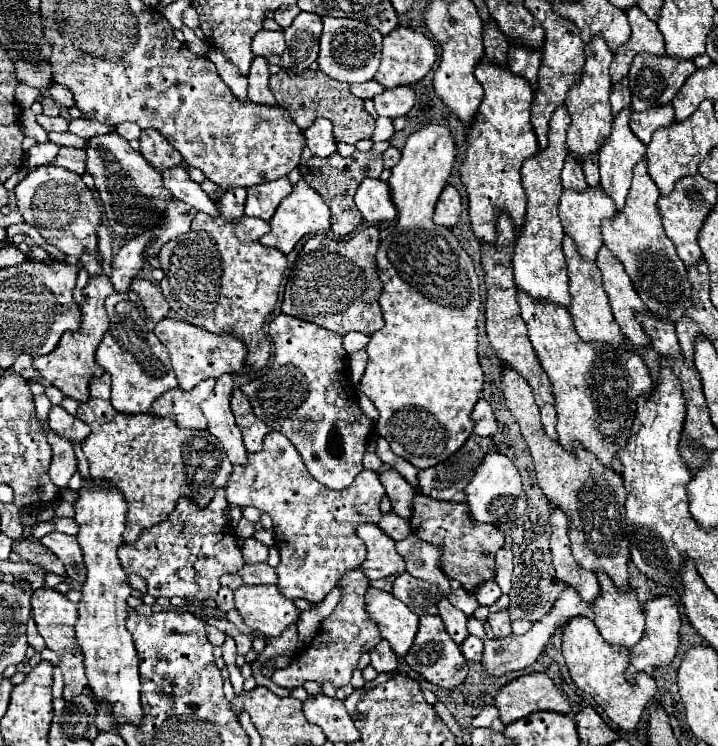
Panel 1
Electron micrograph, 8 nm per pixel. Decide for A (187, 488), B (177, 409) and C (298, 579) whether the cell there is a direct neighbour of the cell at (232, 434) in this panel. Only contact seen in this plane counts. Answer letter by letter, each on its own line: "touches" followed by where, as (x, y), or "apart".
A: touches (221, 445)
B: touches (203, 401)
C: touches (243, 463)

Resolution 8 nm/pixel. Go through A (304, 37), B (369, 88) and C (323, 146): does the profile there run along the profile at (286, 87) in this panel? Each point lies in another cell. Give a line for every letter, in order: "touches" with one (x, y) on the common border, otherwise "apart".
A: touches (292, 74)
B: touches (354, 95)
C: touches (330, 123)

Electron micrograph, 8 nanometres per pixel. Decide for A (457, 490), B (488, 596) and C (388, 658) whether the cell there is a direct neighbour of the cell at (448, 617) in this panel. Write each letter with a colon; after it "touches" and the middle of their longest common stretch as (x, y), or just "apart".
A: apart
B: apart
C: apart

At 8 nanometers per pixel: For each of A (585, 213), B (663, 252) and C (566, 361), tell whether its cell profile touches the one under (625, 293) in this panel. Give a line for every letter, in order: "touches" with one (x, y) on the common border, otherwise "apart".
A: touches (598, 251)
B: touches (627, 274)
C: touches (631, 346)

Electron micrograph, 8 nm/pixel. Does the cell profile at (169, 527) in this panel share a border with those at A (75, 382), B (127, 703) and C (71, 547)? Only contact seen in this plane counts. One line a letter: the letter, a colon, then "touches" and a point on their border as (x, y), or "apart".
A: apart
B: touches (120, 560)
C: apart

